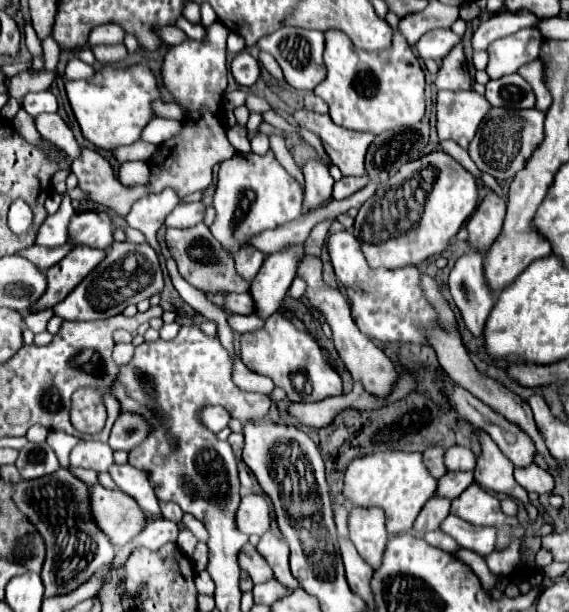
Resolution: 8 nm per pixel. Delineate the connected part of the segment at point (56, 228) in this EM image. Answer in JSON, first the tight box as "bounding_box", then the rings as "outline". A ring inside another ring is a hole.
{"bounding_box":[35,196,75,248],"outline":[[[65,196],[61,208],[55,214],[47,216],[43,226],[39,228],[35,242],[41,244],[41,246],[51,246],[51,248],[69,242],[67,228],[69,228],[69,220],[71,220],[73,214],[75,214],[75,210],[71,206],[71,200]]]}

